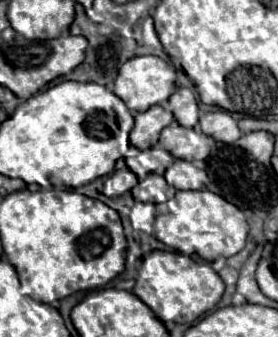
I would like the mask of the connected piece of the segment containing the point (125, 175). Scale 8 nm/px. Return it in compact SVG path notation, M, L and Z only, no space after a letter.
M113 171L105 185L103 185L103 195L105 197L117 197L117 195L123 195L125 191L131 191L133 187L137 185L137 177L133 171Z

